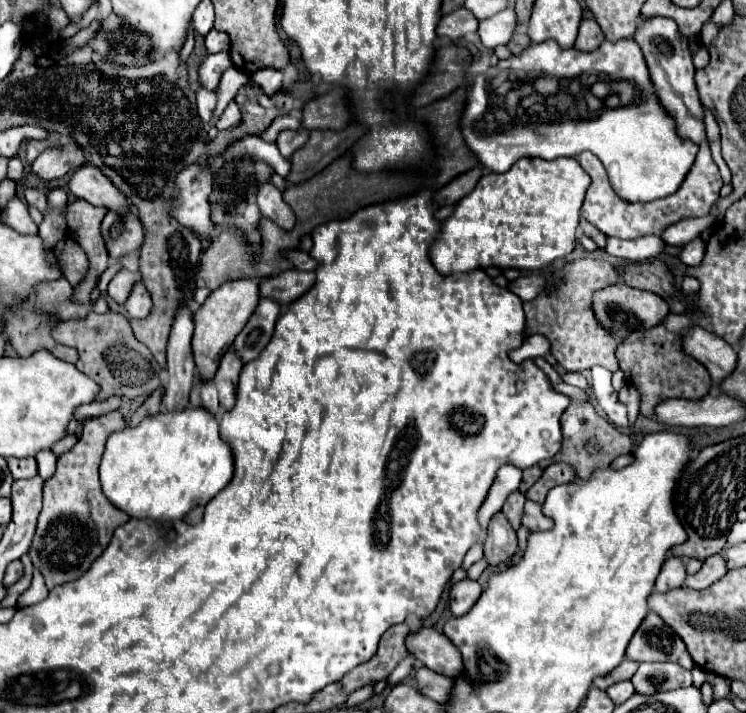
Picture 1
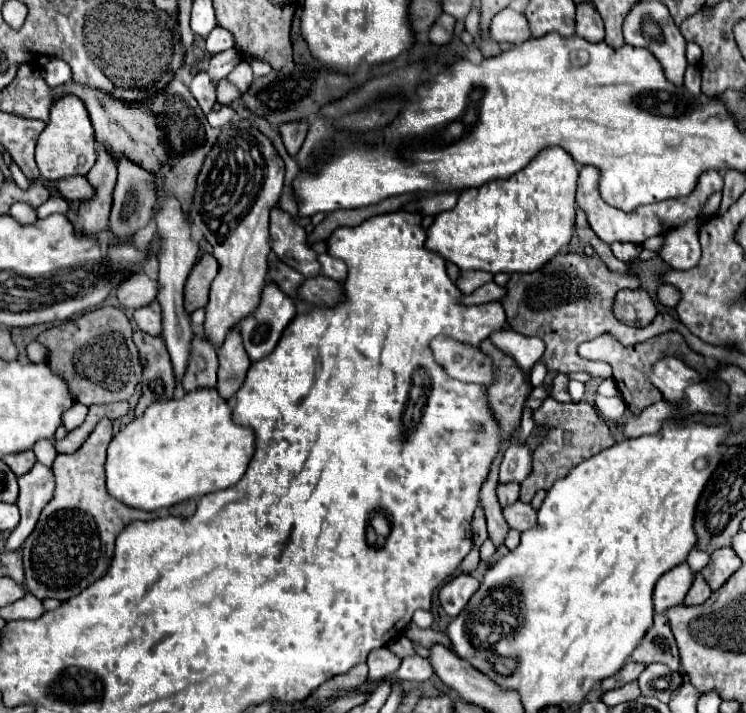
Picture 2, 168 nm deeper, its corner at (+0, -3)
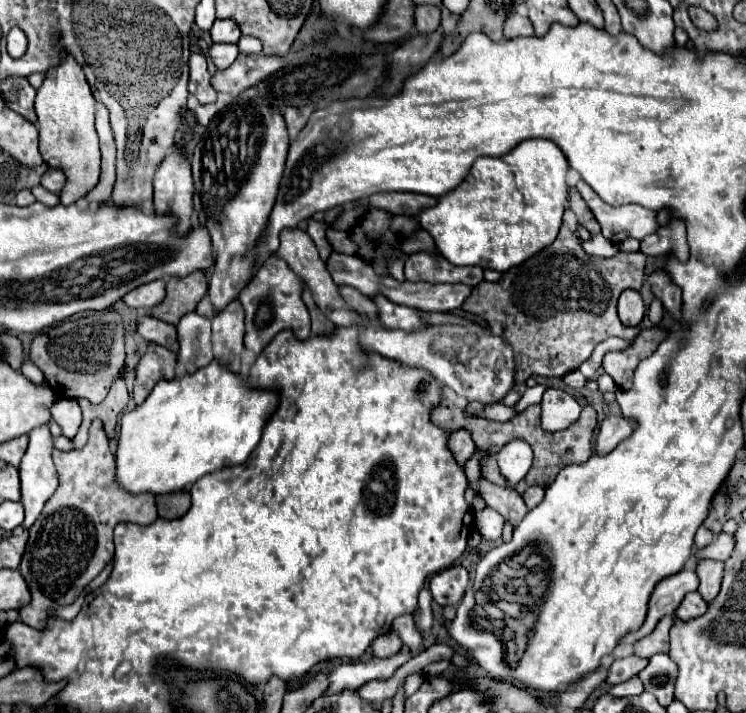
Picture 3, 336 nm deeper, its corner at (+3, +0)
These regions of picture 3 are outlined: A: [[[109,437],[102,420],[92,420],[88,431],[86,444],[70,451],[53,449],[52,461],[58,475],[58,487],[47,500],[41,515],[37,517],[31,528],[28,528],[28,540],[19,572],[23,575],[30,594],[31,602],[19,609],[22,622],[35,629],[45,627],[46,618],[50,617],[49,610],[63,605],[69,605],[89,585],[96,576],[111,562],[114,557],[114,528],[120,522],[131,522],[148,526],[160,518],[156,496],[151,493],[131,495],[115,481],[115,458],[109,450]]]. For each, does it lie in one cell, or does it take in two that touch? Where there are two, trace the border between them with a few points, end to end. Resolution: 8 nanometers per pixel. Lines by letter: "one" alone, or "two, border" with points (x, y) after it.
A: one

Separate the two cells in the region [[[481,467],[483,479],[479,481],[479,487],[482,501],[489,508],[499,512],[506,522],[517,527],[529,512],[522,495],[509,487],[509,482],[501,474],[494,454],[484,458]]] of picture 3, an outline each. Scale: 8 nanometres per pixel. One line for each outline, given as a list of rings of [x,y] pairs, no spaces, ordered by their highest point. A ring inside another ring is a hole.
[[[494,454],[488,456],[488,458],[484,458],[482,460],[481,467],[482,475],[485,480],[491,482],[491,484],[495,484],[496,486],[502,486],[502,488],[509,487],[509,482],[507,482],[507,478],[501,474]]]
[[[485,478],[479,481],[479,487],[482,501],[486,503],[486,506],[499,512],[499,515],[506,522],[510,522],[512,526],[517,527],[523,521],[523,518],[527,516],[529,509],[523,501],[522,495],[513,488],[496,486],[485,480]]]

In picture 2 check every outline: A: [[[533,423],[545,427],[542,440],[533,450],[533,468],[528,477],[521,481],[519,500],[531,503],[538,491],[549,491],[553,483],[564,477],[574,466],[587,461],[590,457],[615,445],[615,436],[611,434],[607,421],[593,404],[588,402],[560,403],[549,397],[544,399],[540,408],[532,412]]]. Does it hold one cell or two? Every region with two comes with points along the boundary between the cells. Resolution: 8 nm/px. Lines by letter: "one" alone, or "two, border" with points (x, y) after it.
A: one

